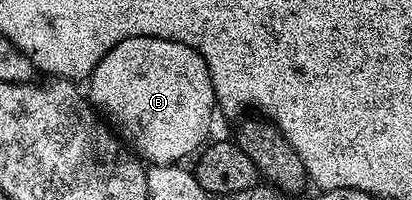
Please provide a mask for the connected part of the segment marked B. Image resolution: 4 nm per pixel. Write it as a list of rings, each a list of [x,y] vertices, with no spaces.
[[[155,36],[128,38],[104,54],[102,61],[94,67],[94,73],[88,77],[89,84],[88,96],[93,107],[147,165],[178,164],[185,161],[182,160],[185,156],[193,157],[207,143],[206,135],[214,120],[216,101],[208,66],[194,48]]]

